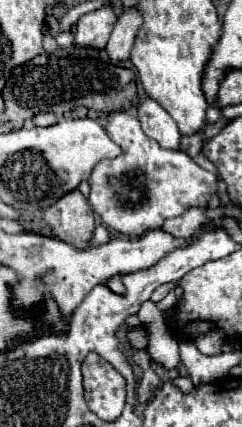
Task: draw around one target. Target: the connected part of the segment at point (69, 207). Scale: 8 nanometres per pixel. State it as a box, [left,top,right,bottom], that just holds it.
[44,189,94,251]

